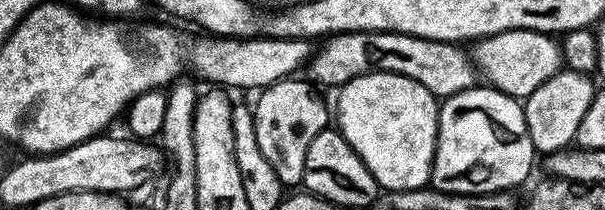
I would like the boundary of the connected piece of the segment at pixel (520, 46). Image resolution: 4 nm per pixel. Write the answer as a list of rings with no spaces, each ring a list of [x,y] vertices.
[[[505,31],[479,39],[471,47],[474,48],[469,48],[468,54],[477,74],[481,78],[483,75],[486,78],[483,80],[489,86],[519,101],[525,101],[529,95],[536,93],[536,89],[540,89],[540,85],[544,85],[548,77],[564,67],[559,40],[545,31]]]

